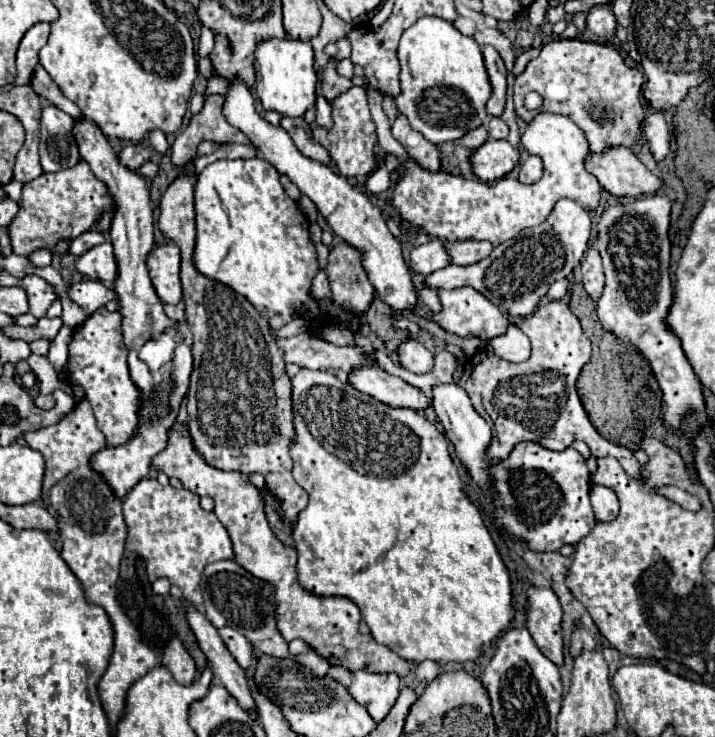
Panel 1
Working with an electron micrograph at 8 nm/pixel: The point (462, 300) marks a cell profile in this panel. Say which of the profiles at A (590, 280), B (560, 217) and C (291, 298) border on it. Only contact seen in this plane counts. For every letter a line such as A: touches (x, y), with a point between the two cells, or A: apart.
A: apart
B: touches (482, 295)
C: apart

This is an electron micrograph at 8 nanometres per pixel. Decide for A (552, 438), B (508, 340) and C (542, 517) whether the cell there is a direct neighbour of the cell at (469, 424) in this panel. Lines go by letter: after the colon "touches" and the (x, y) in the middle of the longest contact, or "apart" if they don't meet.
A: touches (480, 417)
B: apart
C: touches (490, 477)

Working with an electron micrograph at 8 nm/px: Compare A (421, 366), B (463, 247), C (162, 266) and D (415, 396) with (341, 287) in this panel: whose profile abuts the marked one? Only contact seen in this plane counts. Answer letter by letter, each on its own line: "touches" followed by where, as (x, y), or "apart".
A: apart
B: apart
C: apart
D: apart

